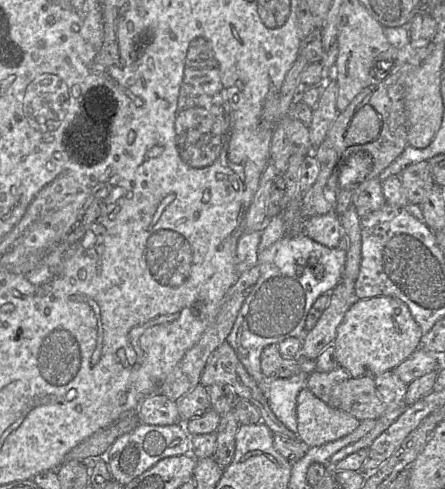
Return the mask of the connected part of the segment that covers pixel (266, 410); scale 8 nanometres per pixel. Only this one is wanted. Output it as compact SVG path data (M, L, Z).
M226 341L210 355L201 374L200 384L204 387L213 384L229 385L237 398L247 399L257 407L261 414L261 422L268 426L273 434L280 433L291 439L297 438L297 434L290 431L275 416L264 392L249 375L235 350Z

